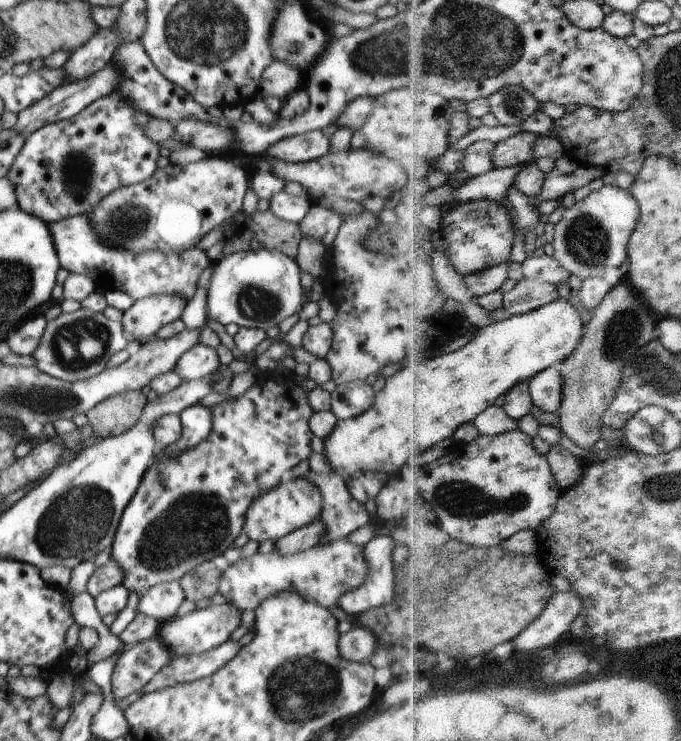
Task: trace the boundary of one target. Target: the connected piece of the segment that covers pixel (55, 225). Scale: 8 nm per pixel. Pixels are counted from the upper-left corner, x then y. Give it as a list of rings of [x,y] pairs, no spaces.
[[[76,215],[47,223],[62,268],[70,273],[82,273],[93,280],[102,291],[122,291],[135,301],[161,294],[179,296],[189,301],[196,294],[196,284],[204,268],[211,261],[206,252],[192,248],[184,252],[144,251],[133,255],[131,251],[104,245],[92,228],[86,215]]]

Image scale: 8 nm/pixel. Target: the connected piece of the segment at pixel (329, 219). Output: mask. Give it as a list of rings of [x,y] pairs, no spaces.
[[[312,203],[308,214],[299,222],[303,237],[319,240],[326,247],[334,242],[342,217],[321,203]]]

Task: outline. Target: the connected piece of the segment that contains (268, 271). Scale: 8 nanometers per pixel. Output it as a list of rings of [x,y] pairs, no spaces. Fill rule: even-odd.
[[[278,249],[240,251],[213,263],[206,292],[206,320],[267,331],[298,313],[302,306],[299,264]]]

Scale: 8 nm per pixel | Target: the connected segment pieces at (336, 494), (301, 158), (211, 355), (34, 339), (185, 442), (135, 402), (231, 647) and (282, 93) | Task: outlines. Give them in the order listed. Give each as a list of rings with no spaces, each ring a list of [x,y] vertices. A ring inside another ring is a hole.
[[[312,470],[307,479],[318,488],[323,498],[322,524],[325,533],[319,544],[327,545],[346,539],[350,532],[366,526],[372,519],[366,507],[350,494],[345,477],[338,473],[318,474]]]
[[[313,130],[284,137],[268,148],[266,156],[285,163],[303,163],[328,155],[330,150],[331,139],[326,138],[321,130]]]
[[[196,343],[177,360],[174,372],[191,381],[212,375],[218,368],[222,368],[222,364],[218,361],[216,349]]]
[[[34,314],[32,320],[25,321],[16,332],[8,336],[7,343],[11,350],[20,356],[32,356],[39,347],[47,320],[42,314]]]
[[[196,404],[185,408],[178,416],[183,428],[182,437],[163,447],[160,454],[164,457],[176,457],[179,453],[198,446],[211,433],[214,420],[211,408]]]
[[[140,389],[131,390],[109,396],[87,411],[86,416],[93,426],[93,433],[102,440],[132,428],[147,404],[146,395]]]
[[[228,640],[219,647],[202,655],[187,657],[173,657],[152,677],[140,690],[142,695],[151,693],[164,687],[195,681],[214,674],[224,664],[228,664],[242,648],[239,641]]]
[[[273,60],[264,69],[259,84],[262,98],[278,97],[284,101],[289,94],[302,88],[305,74],[291,64]]]

